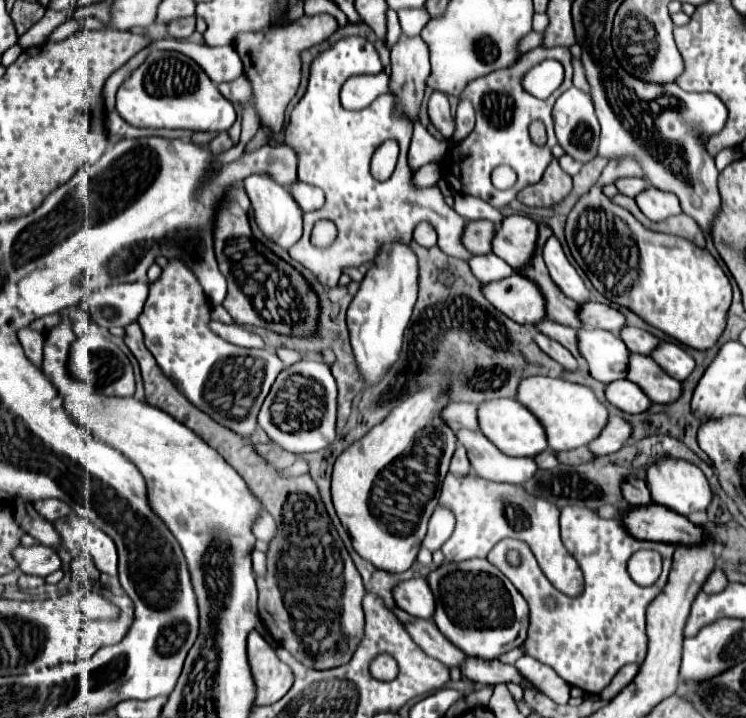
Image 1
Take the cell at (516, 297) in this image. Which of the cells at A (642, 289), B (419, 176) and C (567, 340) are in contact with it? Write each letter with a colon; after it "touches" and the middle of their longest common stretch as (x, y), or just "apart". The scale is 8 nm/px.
A: apart
B: apart
C: touches (539, 322)

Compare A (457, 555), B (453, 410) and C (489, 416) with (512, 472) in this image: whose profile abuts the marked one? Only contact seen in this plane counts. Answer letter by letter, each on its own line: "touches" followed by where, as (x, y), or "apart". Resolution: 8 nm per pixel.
A: touches (493, 480)
B: touches (467, 429)
C: touches (500, 449)

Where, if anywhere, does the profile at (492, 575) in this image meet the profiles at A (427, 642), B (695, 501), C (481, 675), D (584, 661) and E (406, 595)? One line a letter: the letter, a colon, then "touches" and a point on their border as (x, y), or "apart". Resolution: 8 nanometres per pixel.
A: touches (449, 639)
B: apart
C: touches (483, 659)
D: touches (517, 591)
E: touches (434, 597)

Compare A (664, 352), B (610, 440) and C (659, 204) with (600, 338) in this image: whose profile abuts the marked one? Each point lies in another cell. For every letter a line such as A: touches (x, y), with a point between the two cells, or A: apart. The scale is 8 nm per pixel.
A: apart
B: apart
C: apart

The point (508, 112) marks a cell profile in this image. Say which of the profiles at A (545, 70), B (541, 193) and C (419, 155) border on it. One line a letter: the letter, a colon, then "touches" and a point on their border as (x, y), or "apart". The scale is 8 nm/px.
A: touches (532, 67)
B: touches (536, 181)
C: touches (446, 153)

